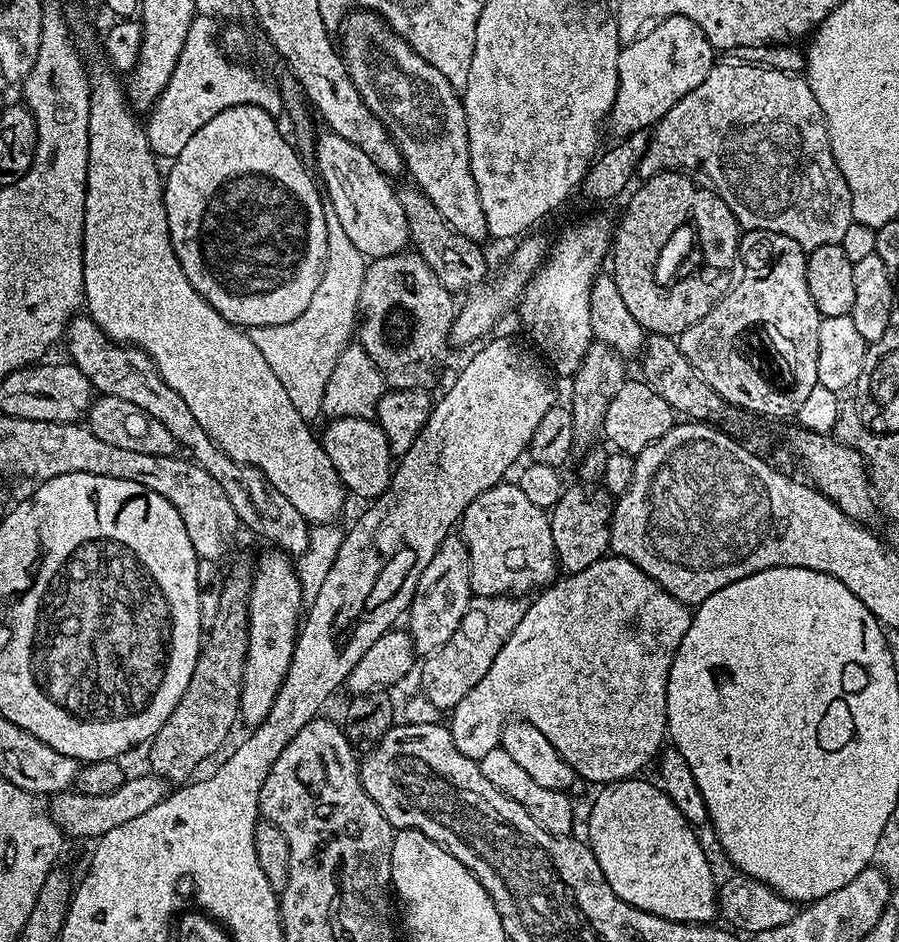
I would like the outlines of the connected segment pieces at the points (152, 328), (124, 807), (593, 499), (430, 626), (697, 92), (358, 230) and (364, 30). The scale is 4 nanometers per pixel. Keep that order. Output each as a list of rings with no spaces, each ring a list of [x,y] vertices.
[[[98,86],[93,89],[90,98],[90,118],[88,119],[88,173],[86,174],[86,210],[84,211],[83,303],[86,305],[87,315],[92,317],[92,321],[111,340],[115,340],[117,344],[140,348],[152,359],[158,374],[166,382],[166,386],[170,386],[170,390],[177,392],[182,398],[182,402],[186,402],[186,406],[190,406],[190,412],[194,414],[194,418],[198,418],[198,424],[210,434],[213,442],[227,456],[262,470],[262,474],[266,474],[266,478],[274,486],[274,490],[279,490],[294,505],[294,510],[298,510],[298,514],[302,514],[302,518],[306,518],[312,524],[331,524],[337,519],[336,515],[343,510],[344,496],[346,497],[346,489],[338,478],[338,470],[334,470],[334,462],[330,462],[317,433],[316,436],[312,433],[313,425],[304,420],[302,414],[298,414],[298,410],[294,410],[294,402],[290,402],[290,394],[286,394],[282,382],[278,382],[278,374],[274,374],[274,370],[270,370],[270,362],[266,362],[266,358],[262,358],[262,350],[258,350],[258,346],[254,346],[254,342],[250,342],[247,331],[231,324],[226,318],[222,318],[222,314],[218,314],[218,310],[214,310],[214,306],[210,306],[210,302],[206,302],[206,298],[202,298],[202,294],[198,294],[198,290],[194,290],[194,286],[190,286],[190,278],[186,278],[186,274],[174,254],[174,246],[168,233],[162,168],[160,172],[159,166],[156,165],[158,157],[152,151],[145,125],[141,121],[139,124],[136,120],[139,120],[137,113],[132,111],[132,106],[128,103],[128,97],[123,87],[99,88]]]
[[[155,774],[136,776],[125,779],[124,784],[114,790],[114,794],[98,794],[97,796],[84,796],[75,790],[57,792],[51,797],[50,815],[52,821],[59,826],[65,837],[92,836],[99,838],[106,835],[114,826],[122,826],[122,822],[130,822],[141,814],[146,814],[150,806],[158,806],[166,795],[166,781]]]
[[[603,486],[565,487],[562,498],[551,509],[550,519],[556,550],[556,563],[565,573],[573,574],[606,556],[609,551],[614,497]]]
[[[450,535],[438,546],[434,558],[430,558],[430,566],[422,570],[422,578],[418,578],[416,593],[412,595],[412,605],[406,613],[406,628],[417,653],[434,653],[450,642],[473,598],[468,548],[459,535]]]
[[[713,63],[710,74],[702,82],[702,86],[694,86],[686,98],[682,98],[654,126],[648,141],[648,149],[640,163],[637,164],[635,175],[640,178],[657,176],[659,172],[675,172],[697,168],[703,179],[707,181],[713,192],[719,194],[722,202],[730,206],[734,218],[744,230],[770,230],[777,237],[798,242],[805,250],[811,250],[827,244],[839,244],[846,238],[846,230],[854,227],[852,203],[850,202],[850,186],[846,186],[846,178],[842,178],[842,170],[838,170],[838,162],[834,162],[834,154],[830,146],[830,134],[826,126],[826,118],[822,114],[822,106],[818,106],[818,98],[814,98],[814,90],[810,90],[807,79],[803,75],[795,76],[792,72],[783,72],[780,68],[763,68],[760,64],[720,64]]]
[[[335,136],[332,143],[334,146],[324,146],[320,150],[319,179],[325,184],[329,205],[335,210],[342,230],[367,259],[389,257],[403,251],[411,239],[409,222],[391,179],[348,139]]]
[[[356,10],[351,16],[352,36],[342,37],[338,44],[358,94],[362,94],[368,109],[388,127],[388,133],[404,156],[407,173],[416,179],[413,180],[415,187],[424,192],[434,206],[438,206],[438,214],[446,218],[446,222],[450,222],[458,234],[466,234],[466,238],[477,242],[487,241],[486,214],[482,214],[482,198],[470,168],[468,127],[461,93],[450,82],[446,82],[446,78],[442,78],[442,74],[434,70],[426,58],[419,56],[389,24],[384,23],[379,13]]]

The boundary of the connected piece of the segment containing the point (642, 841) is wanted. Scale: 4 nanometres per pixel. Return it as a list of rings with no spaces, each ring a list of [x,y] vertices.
[[[644,778],[615,780],[613,784],[603,785],[597,791],[600,793],[597,794],[596,801],[593,802],[592,809],[588,812],[588,836],[586,835],[594,858],[598,858],[598,866],[602,866],[602,874],[606,874],[606,882],[610,882],[610,890],[614,890],[614,894],[618,894],[618,898],[622,898],[622,902],[626,902],[638,910],[646,910],[658,918],[676,920],[680,924],[712,924],[718,916],[718,879],[716,880],[715,874],[712,873],[712,864],[708,861],[708,856],[704,853],[699,838],[696,837],[699,836],[697,829],[688,824],[686,818],[682,818],[678,806],[674,806],[674,802],[670,802],[670,798],[664,793],[663,788],[657,786],[653,781],[652,785],[650,781],[640,779]]]

